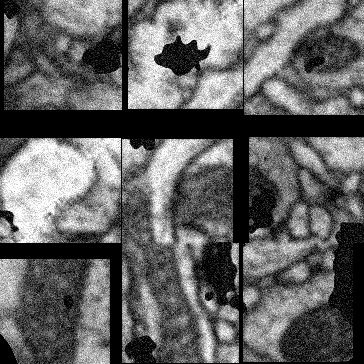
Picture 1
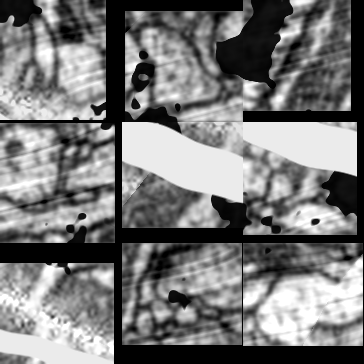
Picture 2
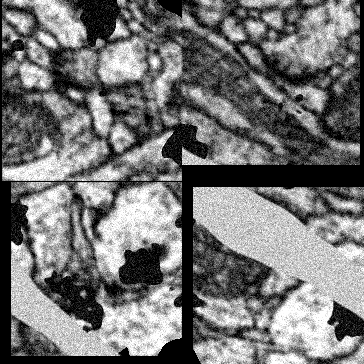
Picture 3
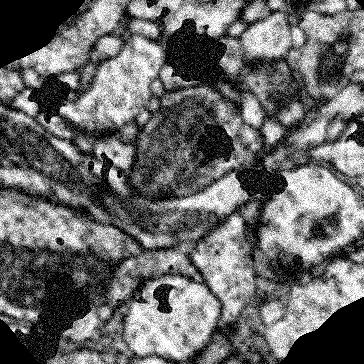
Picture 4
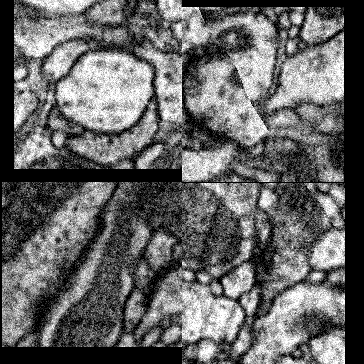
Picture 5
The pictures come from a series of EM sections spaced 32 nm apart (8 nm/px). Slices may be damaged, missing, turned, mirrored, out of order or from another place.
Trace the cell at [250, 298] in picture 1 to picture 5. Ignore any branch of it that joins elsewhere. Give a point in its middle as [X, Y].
[170, 337]

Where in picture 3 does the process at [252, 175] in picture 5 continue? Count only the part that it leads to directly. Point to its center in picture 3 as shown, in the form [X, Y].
[123, 138]

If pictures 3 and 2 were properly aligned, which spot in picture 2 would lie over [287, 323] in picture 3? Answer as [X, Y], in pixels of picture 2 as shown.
[277, 322]

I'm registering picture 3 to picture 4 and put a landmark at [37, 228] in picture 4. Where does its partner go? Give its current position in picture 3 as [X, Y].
[217, 150]

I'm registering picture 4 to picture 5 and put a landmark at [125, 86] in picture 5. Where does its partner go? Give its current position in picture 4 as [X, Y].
[189, 309]

